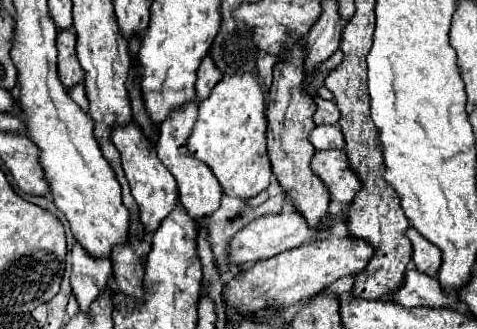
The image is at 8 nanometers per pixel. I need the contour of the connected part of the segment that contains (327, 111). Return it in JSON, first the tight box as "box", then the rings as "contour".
{"box":[315,96,341,124],"contour":[[[315,96],[315,104],[317,104],[317,112],[315,112],[315,122],[317,124],[337,124],[339,122],[341,112],[339,112],[335,102]]]}

